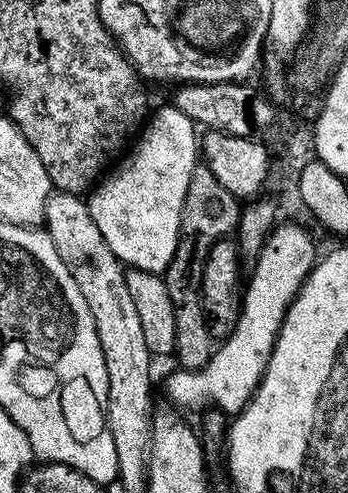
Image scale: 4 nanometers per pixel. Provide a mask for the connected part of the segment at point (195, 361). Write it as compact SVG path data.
M205 164L195 165L193 176L189 176L185 204L181 208L177 248L173 252L173 260L162 275L165 288L169 288L169 300L173 300L173 316L177 320L177 340L173 358L183 365L184 371L202 370L217 349L209 332L203 297L199 295L199 289L209 248L213 248L217 240L234 235L239 223L240 209L240 199L235 198L233 192L229 192L229 188L224 188Z

